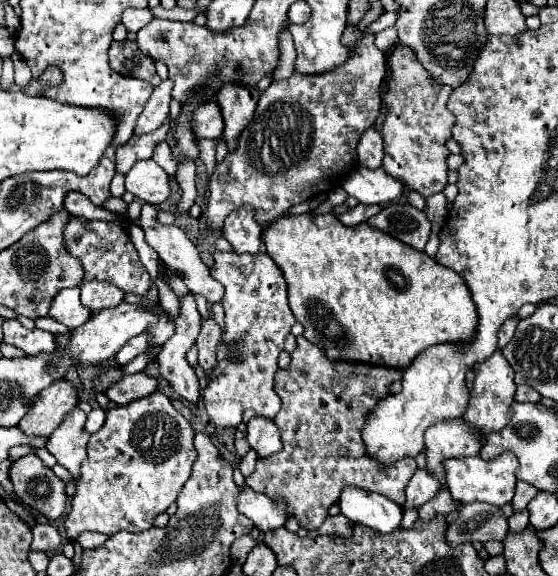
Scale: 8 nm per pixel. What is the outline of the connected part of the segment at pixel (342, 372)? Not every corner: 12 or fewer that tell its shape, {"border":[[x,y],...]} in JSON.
{"border":[[297,336],[275,372],[283,450],[245,480],[317,530],[343,486],[403,506],[415,458],[359,436],[403,370]]}

